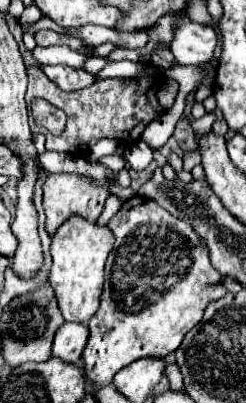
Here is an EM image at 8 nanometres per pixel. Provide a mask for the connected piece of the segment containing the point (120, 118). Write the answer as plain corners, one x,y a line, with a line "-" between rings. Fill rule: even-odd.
36,66
26,68
28,85
26,90
26,102
34,98
42,98
50,102
56,108
62,108
68,116
68,124
62,136
54,136
48,131
38,126
29,114
29,125
32,134
42,133
46,136
46,149
70,153
72,155
84,156
92,145
102,138
112,138
120,140
124,144
140,140
144,128
158,120
162,114
166,114
166,108
160,106
156,92
160,88
162,76
148,76
148,74
138,74
134,78
114,78
114,80
100,80
98,84
92,86
94,92
86,92
86,88
76,90
76,92
64,92
60,90
52,80
46,78
46,74

